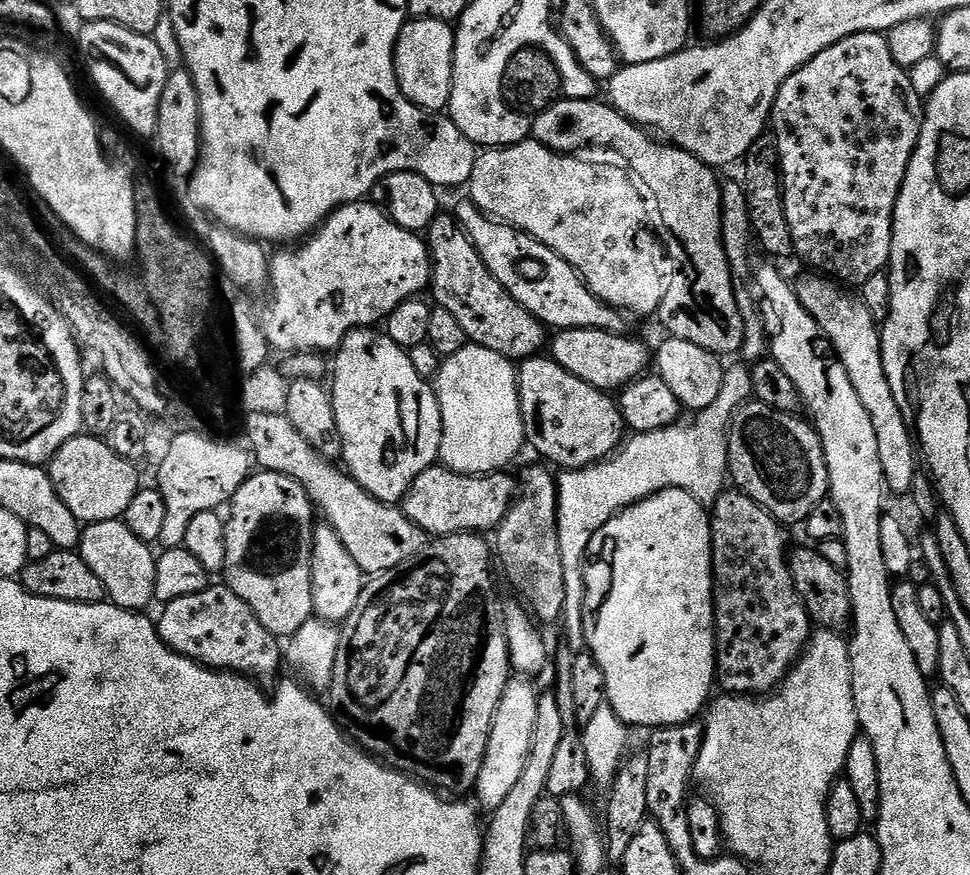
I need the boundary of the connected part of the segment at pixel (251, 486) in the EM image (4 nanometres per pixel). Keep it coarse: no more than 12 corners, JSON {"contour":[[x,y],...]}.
{"contour":[[292,476],[230,501],[226,587],[277,638],[313,619],[314,505]]}

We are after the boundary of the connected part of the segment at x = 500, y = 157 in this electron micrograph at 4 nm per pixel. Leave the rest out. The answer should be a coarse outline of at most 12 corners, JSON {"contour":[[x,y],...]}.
{"contour":[[531,138],[467,195],[552,248],[601,304],[659,313],[637,181]]}

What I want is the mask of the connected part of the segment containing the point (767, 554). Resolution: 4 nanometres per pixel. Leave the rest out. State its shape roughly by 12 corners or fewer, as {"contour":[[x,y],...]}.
{"contour":[[710,508],[716,684],[779,689],[814,625],[785,525]]}

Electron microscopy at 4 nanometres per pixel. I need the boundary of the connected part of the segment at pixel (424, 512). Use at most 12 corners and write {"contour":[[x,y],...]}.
{"contour":[[427,468],[406,518],[429,537],[491,533],[518,495],[507,471]]}

